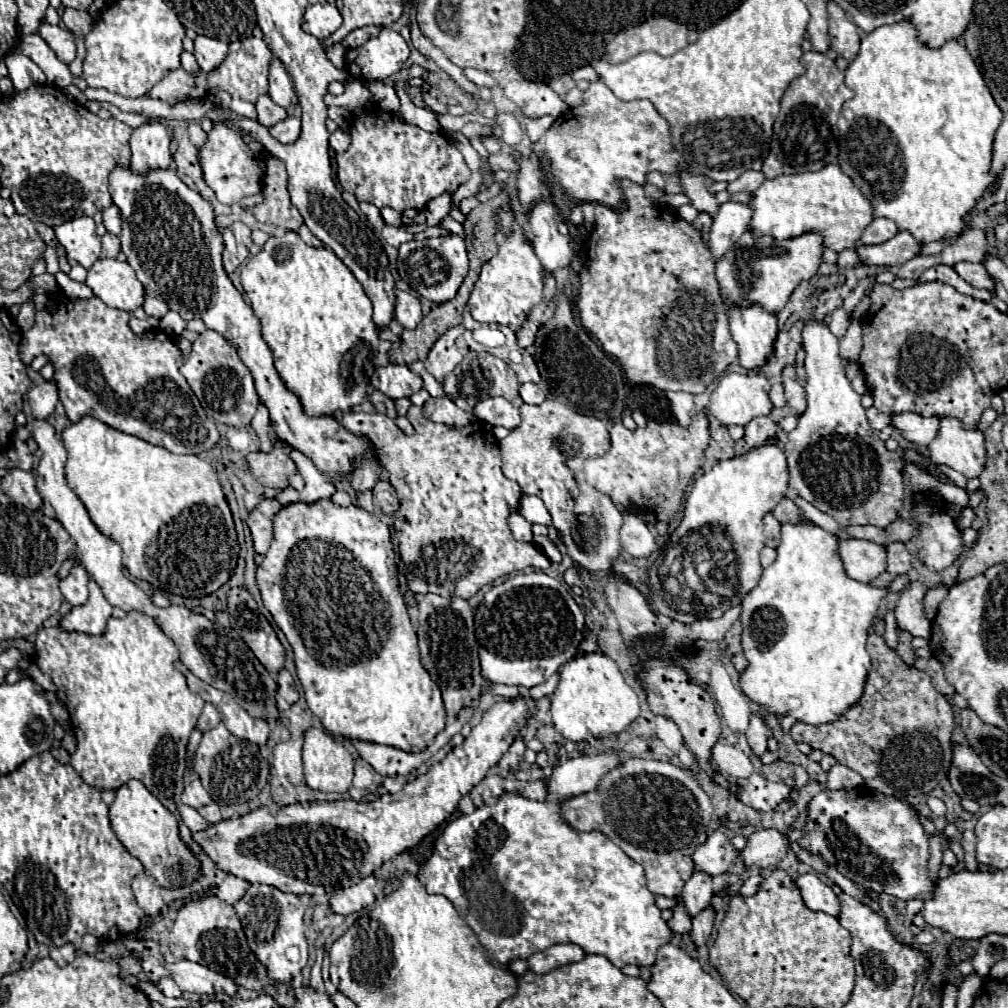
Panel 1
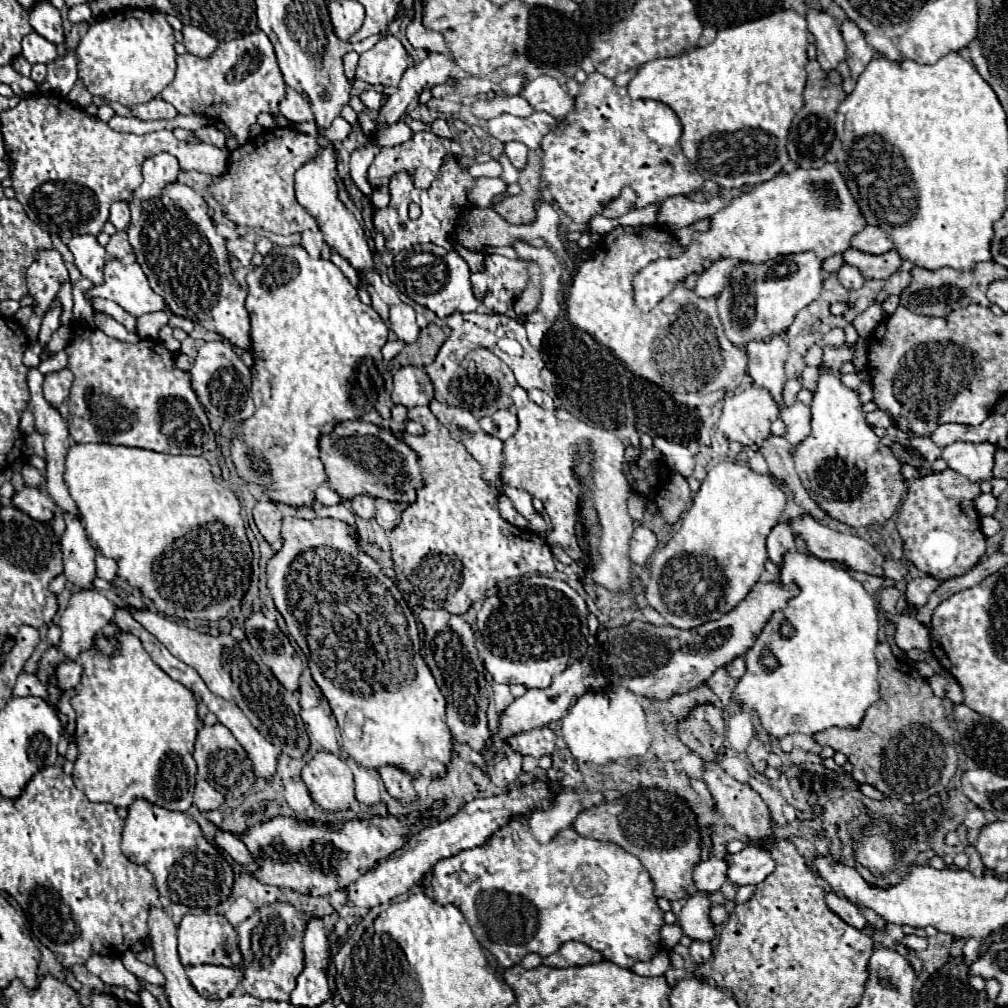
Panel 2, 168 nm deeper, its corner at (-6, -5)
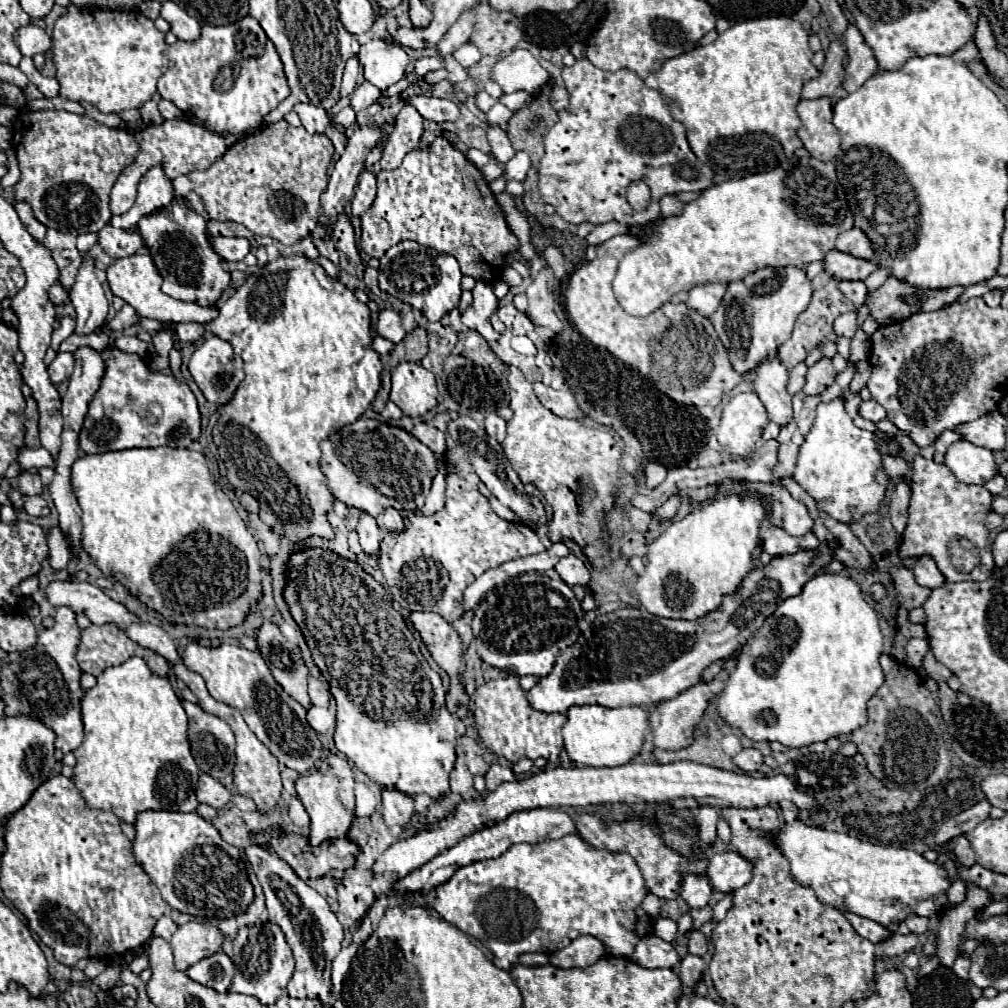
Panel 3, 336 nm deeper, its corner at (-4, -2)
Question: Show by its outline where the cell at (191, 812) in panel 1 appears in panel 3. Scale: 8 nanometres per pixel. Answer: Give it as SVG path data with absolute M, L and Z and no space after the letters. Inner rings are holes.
M249 846L245 854L263 886L269 922L277 924L283 930L287 944L291 946L295 956L295 972L287 984L289 996L317 998L321 1002L327 1002L331 994L331 962L339 954L343 942L341 922L331 912L327 900L311 886L307 886L305 880L299 880L299 876L295 876L293 868L285 860L279 860L279 856L261 846Z

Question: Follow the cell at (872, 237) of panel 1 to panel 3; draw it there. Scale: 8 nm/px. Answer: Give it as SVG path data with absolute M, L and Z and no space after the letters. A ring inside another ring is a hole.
M851 228L851 230L843 232L835 244L835 250L847 252L847 254L851 254L855 258L863 258L863 260L875 258L875 250L873 250L869 238L859 228Z

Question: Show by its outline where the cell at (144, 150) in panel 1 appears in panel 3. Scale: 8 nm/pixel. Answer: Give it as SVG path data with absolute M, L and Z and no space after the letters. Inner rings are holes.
M153 166L143 174L143 178L137 186L137 200L131 206L131 210L121 214L121 216L113 216L111 226L133 232L143 216L149 216L151 212L157 212L159 208L165 208L167 204L173 202L173 198L175 198L173 186L165 178L163 168Z

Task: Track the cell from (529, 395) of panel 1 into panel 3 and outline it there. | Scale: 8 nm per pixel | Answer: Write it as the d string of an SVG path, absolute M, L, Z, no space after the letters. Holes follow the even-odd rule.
M535 382L533 390L535 390L539 402L553 414L557 414L561 418L583 418L585 416L585 412L579 408L579 404L571 392L553 390L553 388L545 386L543 382Z

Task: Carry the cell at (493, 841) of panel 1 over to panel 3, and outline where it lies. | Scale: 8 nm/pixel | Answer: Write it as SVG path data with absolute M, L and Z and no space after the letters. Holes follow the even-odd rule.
M577 834L539 844L513 844L499 858L473 862L459 868L451 880L437 888L433 908L443 920L457 926L461 932L479 938L491 952L493 964L509 970L525 952L553 954L565 948L581 934L599 938L607 954L629 958L637 942L651 932L651 918L641 910L647 888L639 866L627 854L611 854L583 842Z

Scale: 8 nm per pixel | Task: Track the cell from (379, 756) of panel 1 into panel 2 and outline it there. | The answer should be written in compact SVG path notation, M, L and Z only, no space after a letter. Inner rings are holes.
M385 765L385 767L379 767L379 775L389 791L389 795L393 795L395 799L399 801L413 801L415 799L415 779L413 775L409 775L407 771L401 771L399 767L393 767L393 765Z

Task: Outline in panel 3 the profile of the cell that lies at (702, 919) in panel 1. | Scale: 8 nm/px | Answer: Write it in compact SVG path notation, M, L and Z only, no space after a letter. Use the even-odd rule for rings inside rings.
M685 956L681 960L681 968L679 968L679 978L683 986L695 986L701 980L701 974L705 970L705 962L699 956Z

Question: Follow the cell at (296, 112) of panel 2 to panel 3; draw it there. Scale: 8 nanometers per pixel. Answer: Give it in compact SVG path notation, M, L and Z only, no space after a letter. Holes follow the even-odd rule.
M297 104L295 112L301 118L301 124L305 126L307 132L311 134L323 134L325 128L329 126L329 116L323 108L311 106L311 104Z

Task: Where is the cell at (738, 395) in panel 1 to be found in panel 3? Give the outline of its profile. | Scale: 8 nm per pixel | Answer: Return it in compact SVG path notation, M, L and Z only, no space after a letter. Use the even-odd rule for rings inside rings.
M755 392L737 394L723 408L715 436L729 454L745 458L755 450L755 444L767 424L769 418L759 396Z

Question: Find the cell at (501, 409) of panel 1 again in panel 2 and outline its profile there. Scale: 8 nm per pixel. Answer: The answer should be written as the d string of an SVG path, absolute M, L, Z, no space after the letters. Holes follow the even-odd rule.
M501 409L501 411L493 413L493 421L495 421L495 425L497 425L495 437L499 437L501 441L509 439L509 437L517 431L517 427L519 427L517 415L513 415L513 413L507 411L507 409Z

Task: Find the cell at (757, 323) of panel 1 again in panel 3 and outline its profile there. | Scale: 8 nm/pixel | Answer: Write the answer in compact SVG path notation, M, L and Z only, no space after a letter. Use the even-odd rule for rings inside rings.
M773 356L767 358L757 366L757 380L755 380L755 392L763 406L767 408L769 420L777 422L779 426L785 426L793 420L791 410L791 394L787 392L787 370L785 366Z

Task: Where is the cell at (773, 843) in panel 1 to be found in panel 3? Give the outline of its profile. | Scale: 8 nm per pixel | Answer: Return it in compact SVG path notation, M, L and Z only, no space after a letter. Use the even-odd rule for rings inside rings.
M737 852L715 854L707 866L707 878L717 892L735 892L751 880L751 862Z

